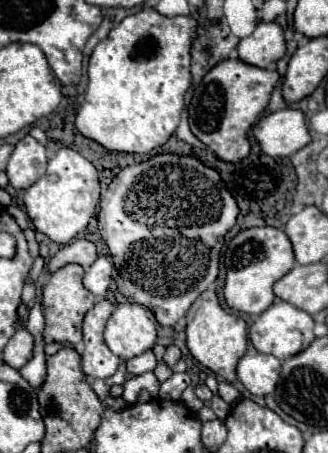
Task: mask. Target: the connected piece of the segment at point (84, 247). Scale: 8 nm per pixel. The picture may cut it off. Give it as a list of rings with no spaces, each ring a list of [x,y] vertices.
[[[75,239],[71,245],[59,249],[51,259],[49,259],[49,271],[55,273],[57,269],[69,265],[69,263],[77,263],[81,267],[89,267],[93,265],[93,261],[97,259],[97,247],[87,241],[87,239]]]

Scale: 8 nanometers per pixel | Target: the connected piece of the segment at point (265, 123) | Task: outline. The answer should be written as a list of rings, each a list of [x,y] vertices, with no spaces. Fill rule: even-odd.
[[[279,109],[261,117],[253,125],[253,137],[263,153],[271,157],[289,157],[311,143],[307,119],[301,109]]]

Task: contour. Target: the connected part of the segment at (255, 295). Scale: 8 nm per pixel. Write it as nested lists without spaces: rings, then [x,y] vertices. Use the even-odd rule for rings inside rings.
[[[253,227],[241,231],[227,247],[225,253],[227,279],[225,279],[225,301],[231,309],[241,313],[259,315],[273,305],[273,283],[295,267],[295,255],[289,237],[275,227]]]

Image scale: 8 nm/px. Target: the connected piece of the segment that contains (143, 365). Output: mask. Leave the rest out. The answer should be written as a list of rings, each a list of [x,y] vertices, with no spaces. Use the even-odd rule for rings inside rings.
[[[145,351],[143,355],[139,357],[133,357],[127,361],[127,371],[131,375],[141,375],[141,373],[147,373],[147,371],[153,371],[157,367],[157,359],[153,355],[153,351]]]

